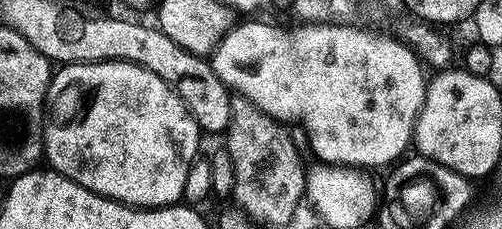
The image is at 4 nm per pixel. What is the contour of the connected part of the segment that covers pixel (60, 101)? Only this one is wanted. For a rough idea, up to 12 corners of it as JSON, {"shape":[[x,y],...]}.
{"shape":[[128,61],[54,70],[45,161],[123,205],[183,197],[201,130]]}

